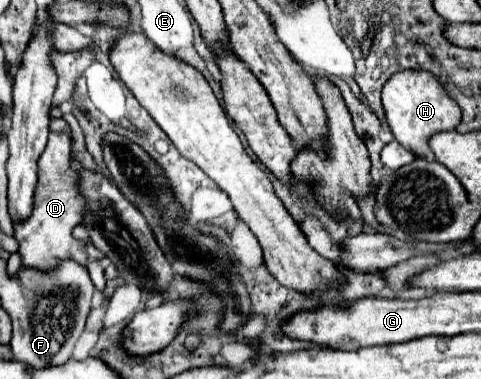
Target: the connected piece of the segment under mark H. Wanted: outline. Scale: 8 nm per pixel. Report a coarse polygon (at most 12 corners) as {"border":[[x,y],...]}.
{"border":[[396,73],[382,105],[396,141],[426,161],[460,107],[430,73]]}

